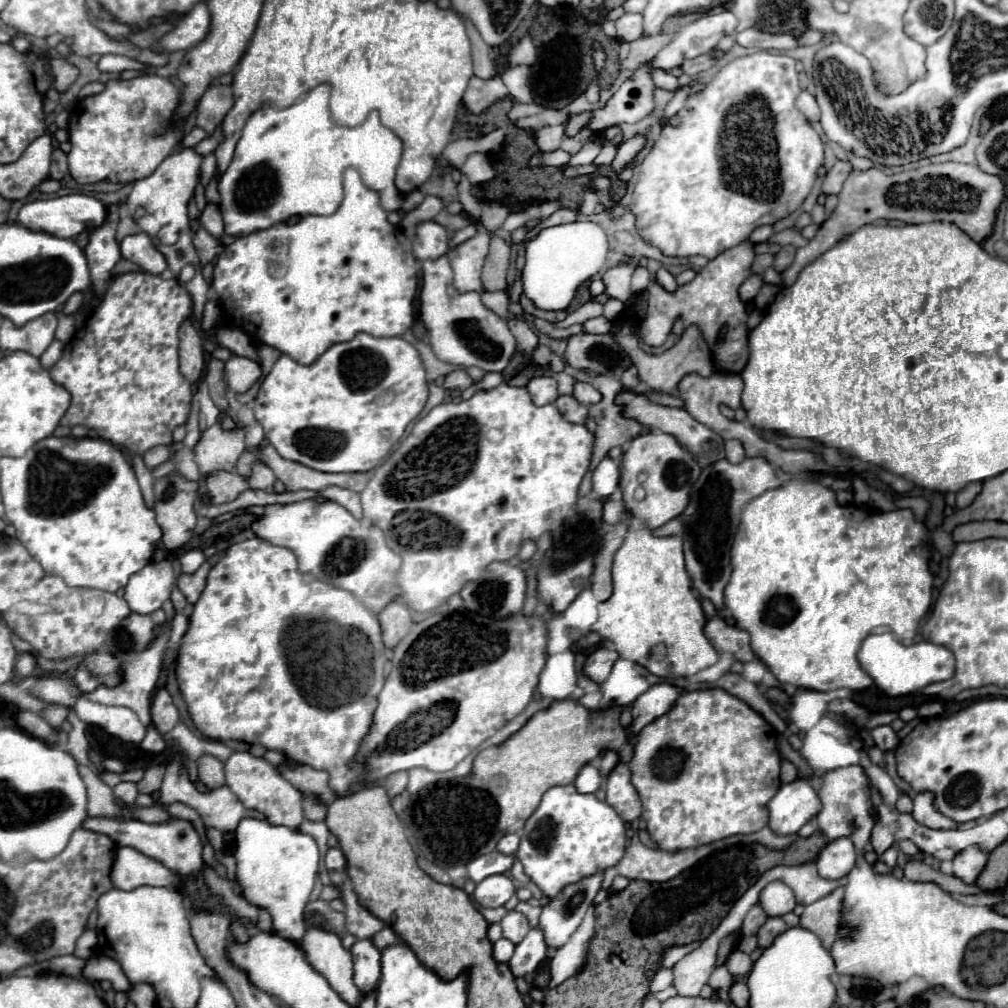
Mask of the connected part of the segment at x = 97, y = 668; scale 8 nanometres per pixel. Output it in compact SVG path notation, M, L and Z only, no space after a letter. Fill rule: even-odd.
M87 655L85 665L91 673L95 673L103 683L119 683L121 681L121 669L113 655Z

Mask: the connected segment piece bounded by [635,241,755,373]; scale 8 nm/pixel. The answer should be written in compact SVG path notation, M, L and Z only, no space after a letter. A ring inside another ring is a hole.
M743 241L733 249L727 249L719 253L715 259L711 259L691 283L677 289L677 293L667 293L659 283L649 285L649 305L643 311L635 311L635 317L639 319L639 335L647 345L659 347L665 343L673 323L677 317L683 317L685 327L699 325L705 341L715 357L715 367L725 373L741 373L747 363L747 311L745 303L739 299L739 287L741 283L751 275L751 263L755 259L753 243ZM727 325L727 337L725 341L719 341L721 327Z

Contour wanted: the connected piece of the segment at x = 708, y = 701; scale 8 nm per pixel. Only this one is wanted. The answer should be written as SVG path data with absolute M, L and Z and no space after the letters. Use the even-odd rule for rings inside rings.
M697 689L697 691L687 691L683 693L675 707L683 707L685 709L685 715L681 719L675 719L673 715L661 715L657 717L655 721L651 721L649 725L645 725L641 729L641 733L637 735L637 745L635 745L635 757L631 759L629 767L631 767L631 781L635 785L635 789L639 791L639 797L641 797L641 803L643 803L643 819L647 821L647 831L649 835L659 843L661 849L667 849L667 851L679 851L681 847L699 847L699 845L707 845L707 843L713 843L713 841L719 841L719 839L725 839L725 837L731 837L731 835L749 835L749 833L755 833L759 829L763 829L767 825L767 803L769 799L777 793L781 781L779 781L779 763L781 763L781 757L779 757L779 749L777 749L777 731L757 713L753 711L745 701L729 695L727 691L723 689Z

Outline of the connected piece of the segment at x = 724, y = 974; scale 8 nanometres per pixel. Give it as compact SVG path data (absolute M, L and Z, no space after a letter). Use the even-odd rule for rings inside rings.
M719 965L713 973L711 973L711 977L709 977L709 985L713 987L713 989L729 989L729 983L733 983L733 977L731 977L731 973L727 971L727 967L725 965Z

